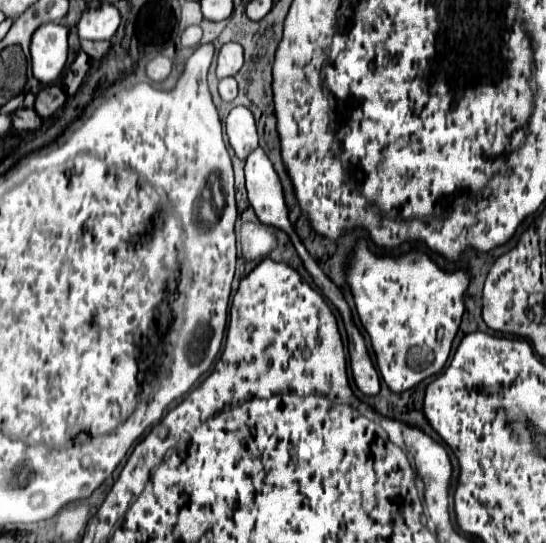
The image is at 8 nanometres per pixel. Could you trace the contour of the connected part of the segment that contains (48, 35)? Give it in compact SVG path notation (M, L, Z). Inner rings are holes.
M57 23L41 25L31 41L31 61L33 75L43 83L55 83L67 65L69 45L67 29Z

